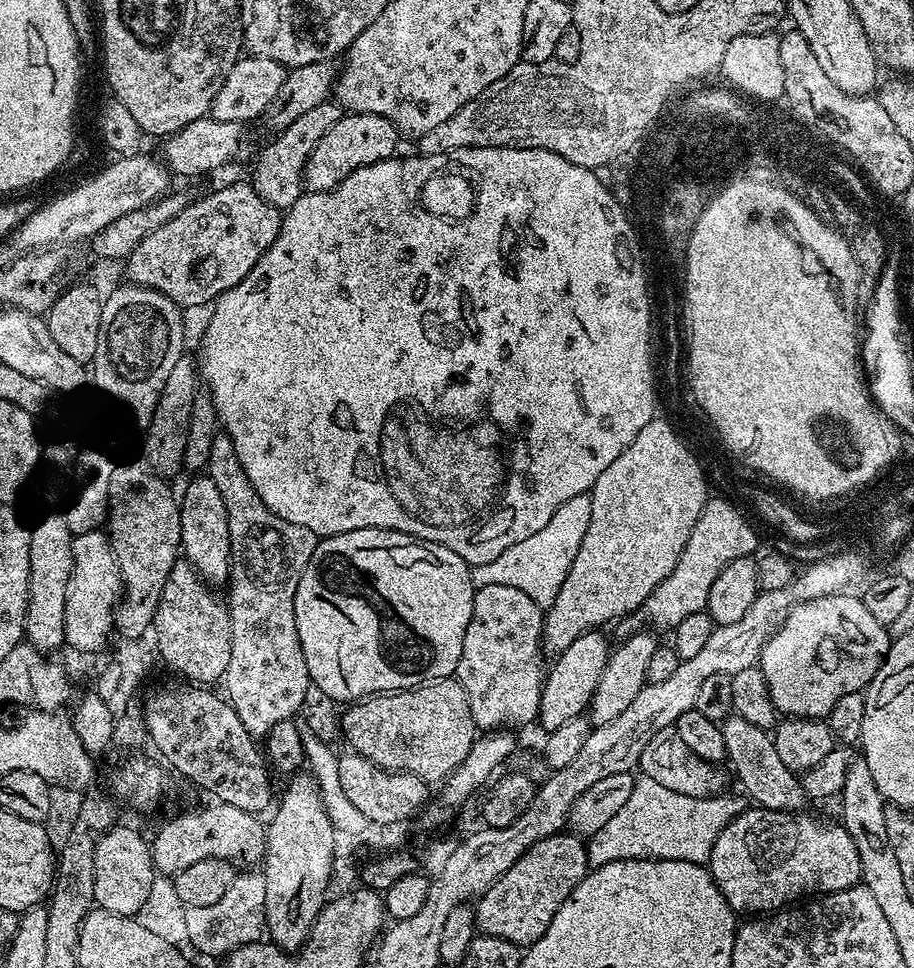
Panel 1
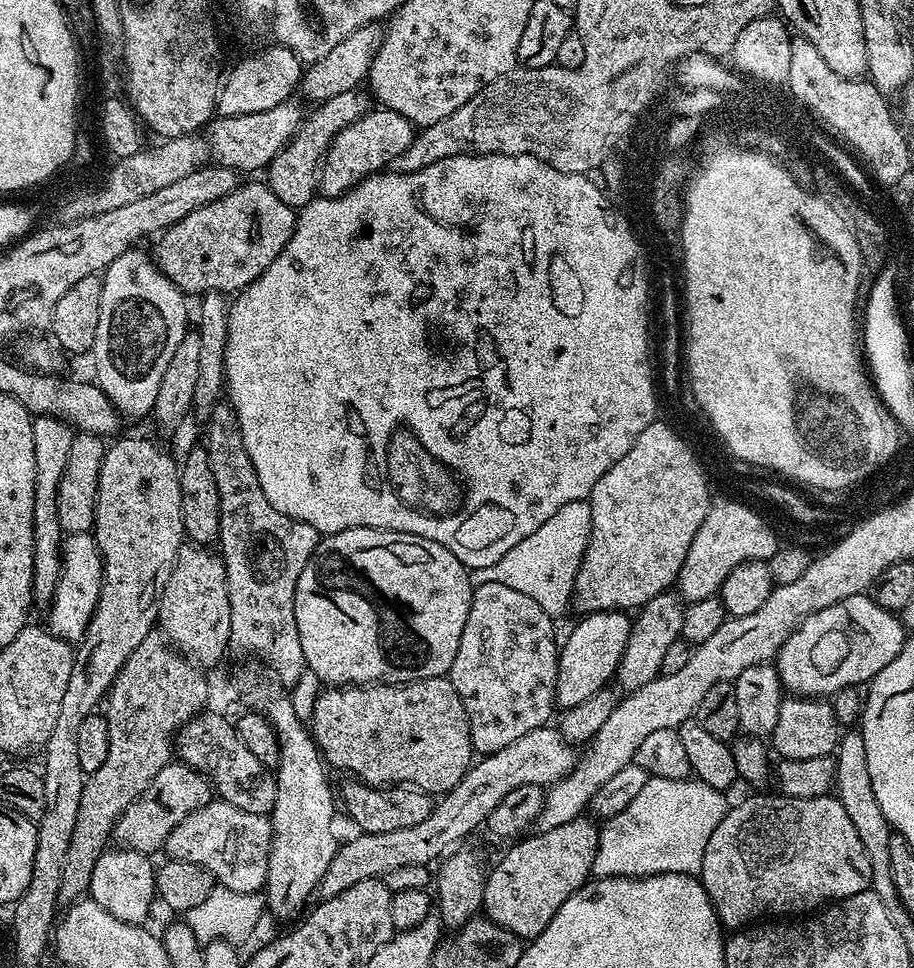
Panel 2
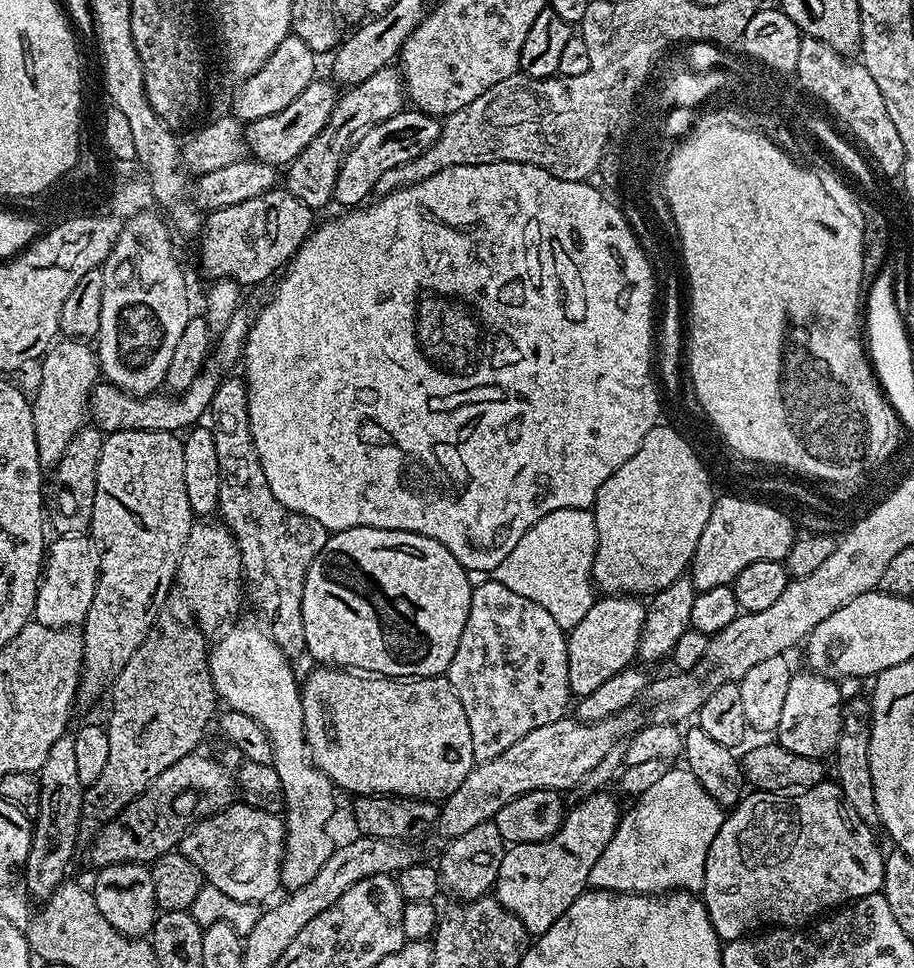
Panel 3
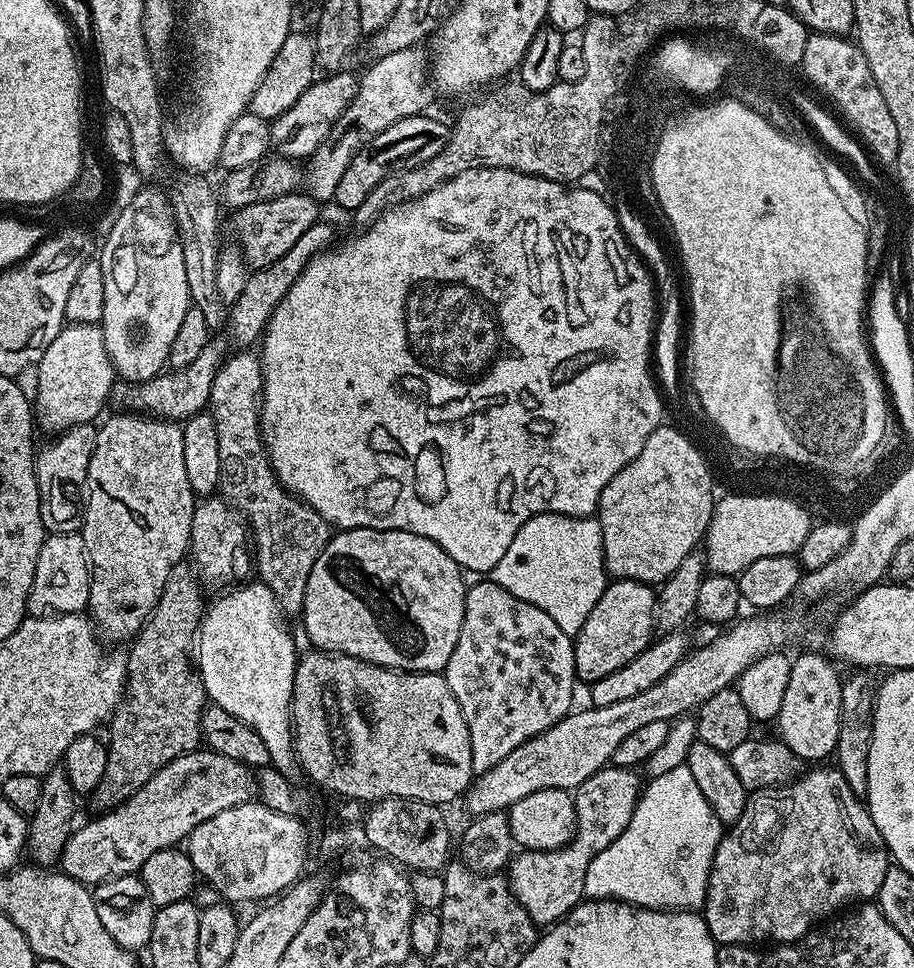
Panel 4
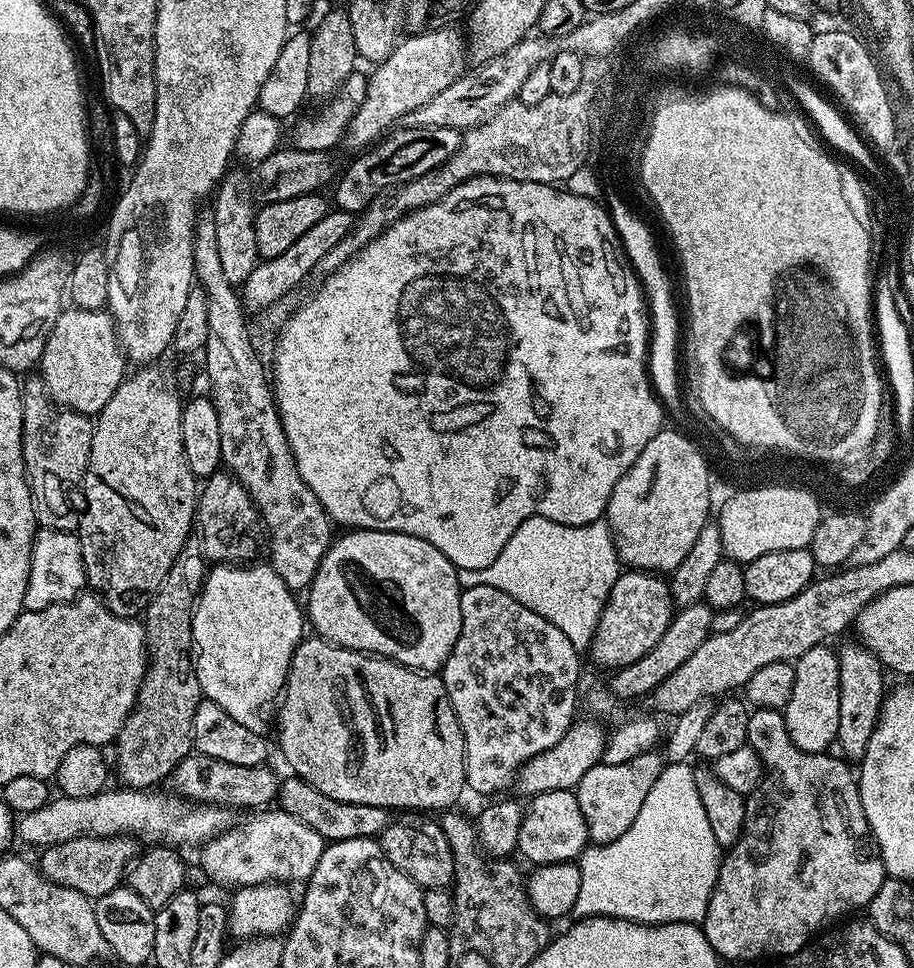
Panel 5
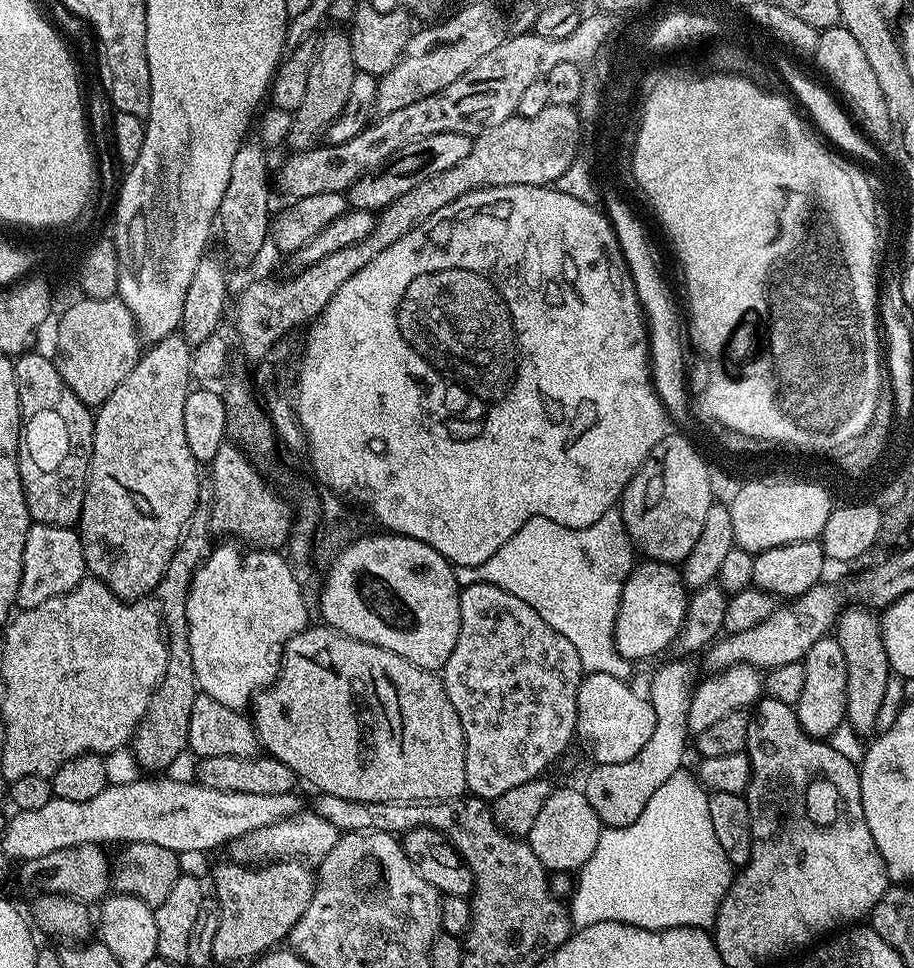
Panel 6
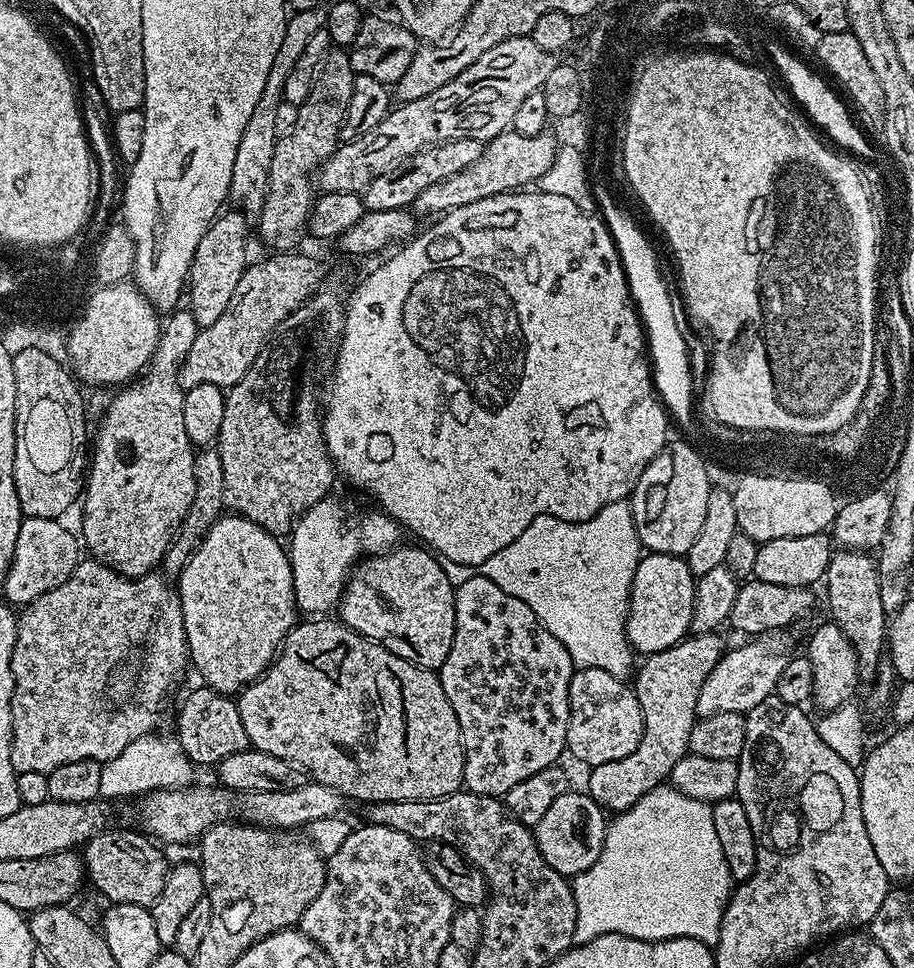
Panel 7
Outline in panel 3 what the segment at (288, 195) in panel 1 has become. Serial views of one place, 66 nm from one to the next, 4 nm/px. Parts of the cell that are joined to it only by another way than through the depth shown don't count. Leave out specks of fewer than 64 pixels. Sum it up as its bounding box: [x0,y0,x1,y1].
[282,66,406,210]

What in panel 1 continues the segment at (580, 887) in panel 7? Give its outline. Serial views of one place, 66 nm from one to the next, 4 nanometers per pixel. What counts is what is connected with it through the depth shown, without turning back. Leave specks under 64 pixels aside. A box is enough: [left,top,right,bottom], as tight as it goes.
[587,775,742,868]

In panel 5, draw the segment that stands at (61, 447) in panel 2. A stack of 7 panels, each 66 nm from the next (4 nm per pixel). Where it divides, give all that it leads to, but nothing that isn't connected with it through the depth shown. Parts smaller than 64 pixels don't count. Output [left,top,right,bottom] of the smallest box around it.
[38,306,126,418]

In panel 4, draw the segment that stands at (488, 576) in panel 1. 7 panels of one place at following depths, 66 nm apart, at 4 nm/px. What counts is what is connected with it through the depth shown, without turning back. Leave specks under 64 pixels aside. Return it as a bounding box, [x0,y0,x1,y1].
[490,512,610,638]

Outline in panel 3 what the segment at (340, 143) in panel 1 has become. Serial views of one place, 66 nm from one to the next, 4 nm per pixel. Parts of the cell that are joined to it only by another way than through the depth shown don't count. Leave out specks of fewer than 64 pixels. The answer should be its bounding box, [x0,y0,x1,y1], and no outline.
[333,110,441,210]

